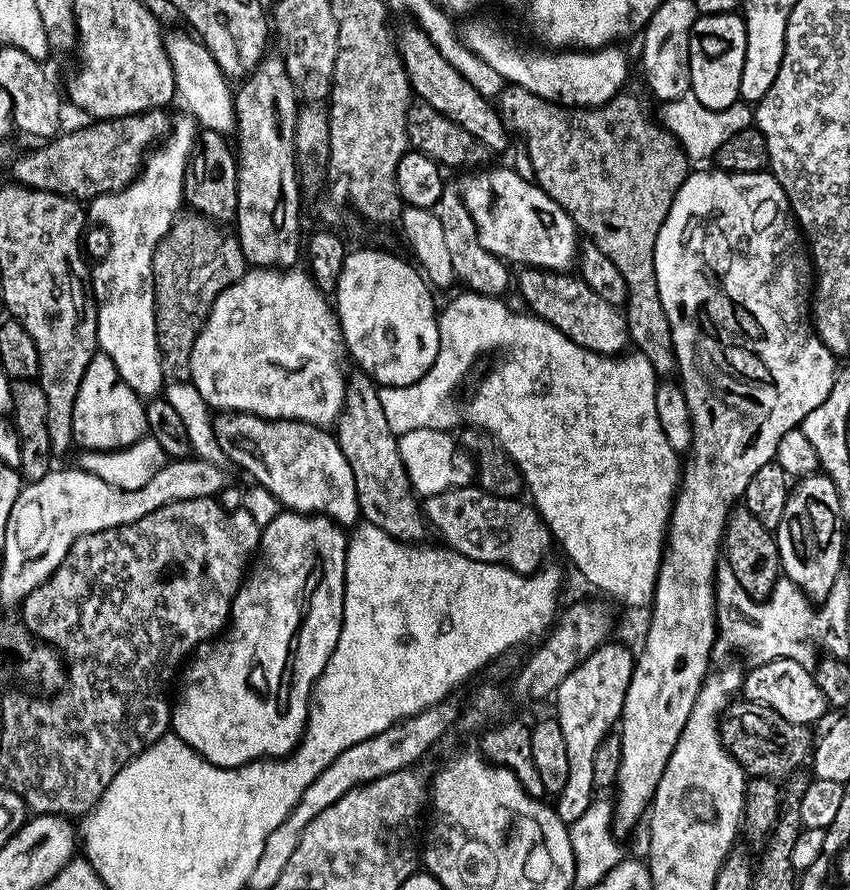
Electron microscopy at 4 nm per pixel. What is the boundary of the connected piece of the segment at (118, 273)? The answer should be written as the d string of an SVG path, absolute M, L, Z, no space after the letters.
M183 115L171 121L170 131L162 142L149 151L136 179L122 190L94 197L86 208L87 219L91 223L93 220L101 224L108 231L108 253L97 262L92 276L90 272L90 291L96 301L96 343L99 351L104 352L110 362L114 362L124 384L141 398L159 397L166 384L156 337L156 291L152 281L152 259L158 242L168 233L184 204L186 162L196 141L198 125L192 115Z

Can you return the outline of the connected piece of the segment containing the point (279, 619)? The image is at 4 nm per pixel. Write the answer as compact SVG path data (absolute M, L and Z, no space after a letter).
M280 510L275 518L262 528L259 549L251 561L243 584L232 600L232 615L226 625L226 631L219 638L205 640L196 647L190 657L190 663L183 669L185 672L184 681L180 684L180 697L177 700L175 697L171 705L171 731L178 738L182 738L182 742L191 746L199 756L205 756L211 764L223 768L237 768L249 764L252 760L289 756L300 743L300 738L304 735L304 725L308 723L308 702L312 699L312 688L338 642L338 634L344 629L344 559L347 553L348 536L345 529L326 516Z

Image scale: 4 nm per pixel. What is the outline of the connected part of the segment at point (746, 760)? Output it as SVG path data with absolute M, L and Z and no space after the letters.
M736 698L720 713L720 741L745 773L752 778L783 781L805 767L814 747L813 729L806 724L782 718L778 710Z

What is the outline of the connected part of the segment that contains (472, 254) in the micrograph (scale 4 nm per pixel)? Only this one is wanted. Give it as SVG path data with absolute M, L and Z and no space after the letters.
M445 187L438 198L435 209L438 222L442 222L442 230L446 237L446 246L450 253L450 262L454 265L457 281L467 291L477 292L483 296L503 297L508 288L509 265L500 257L490 254L482 242L478 242L478 226L474 226L474 218L470 218L470 210L466 210L464 199L455 187Z

